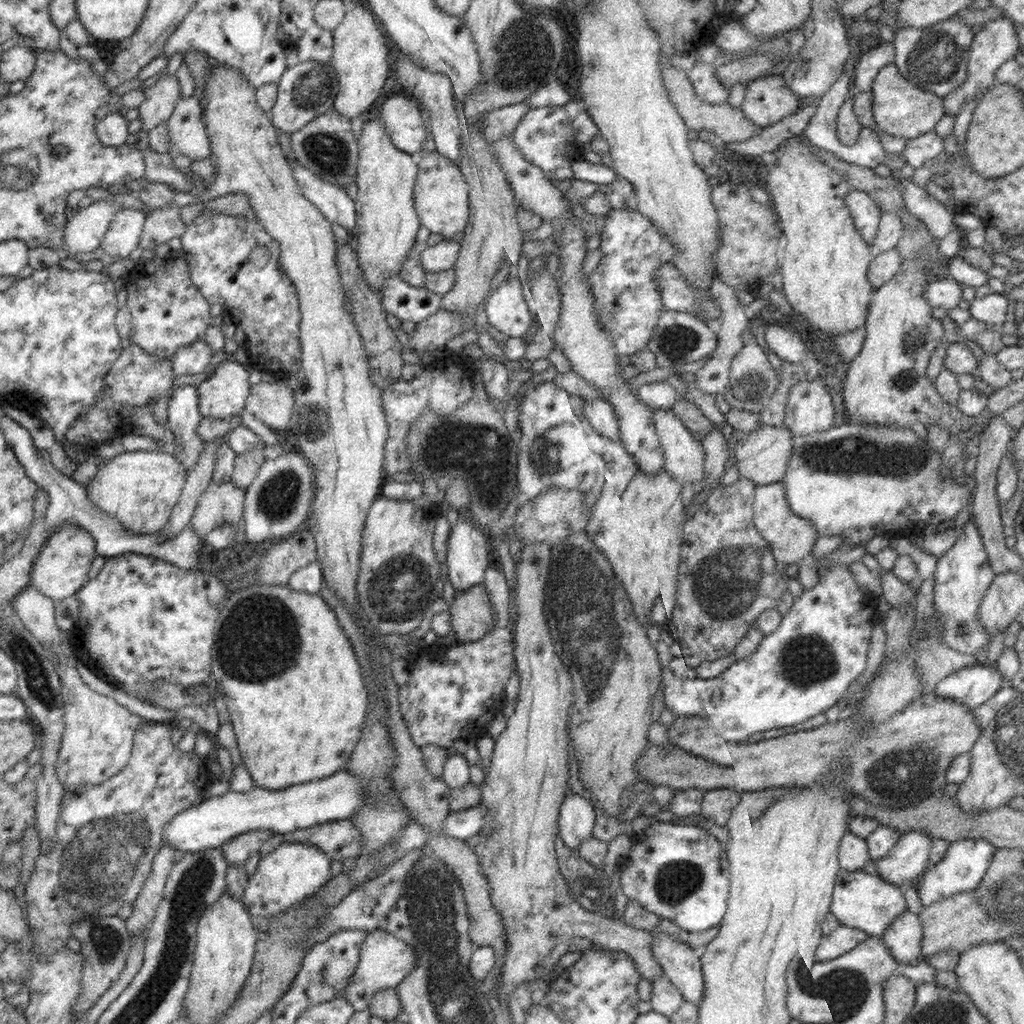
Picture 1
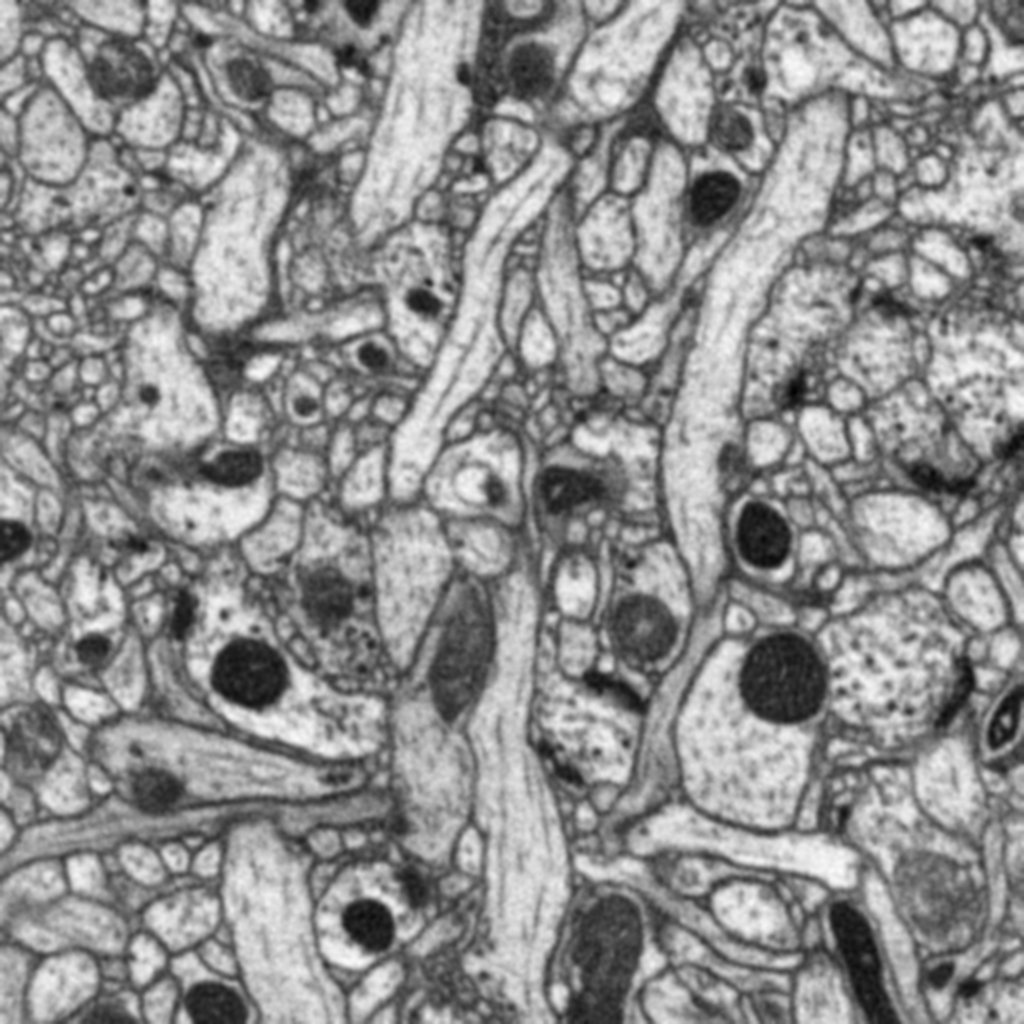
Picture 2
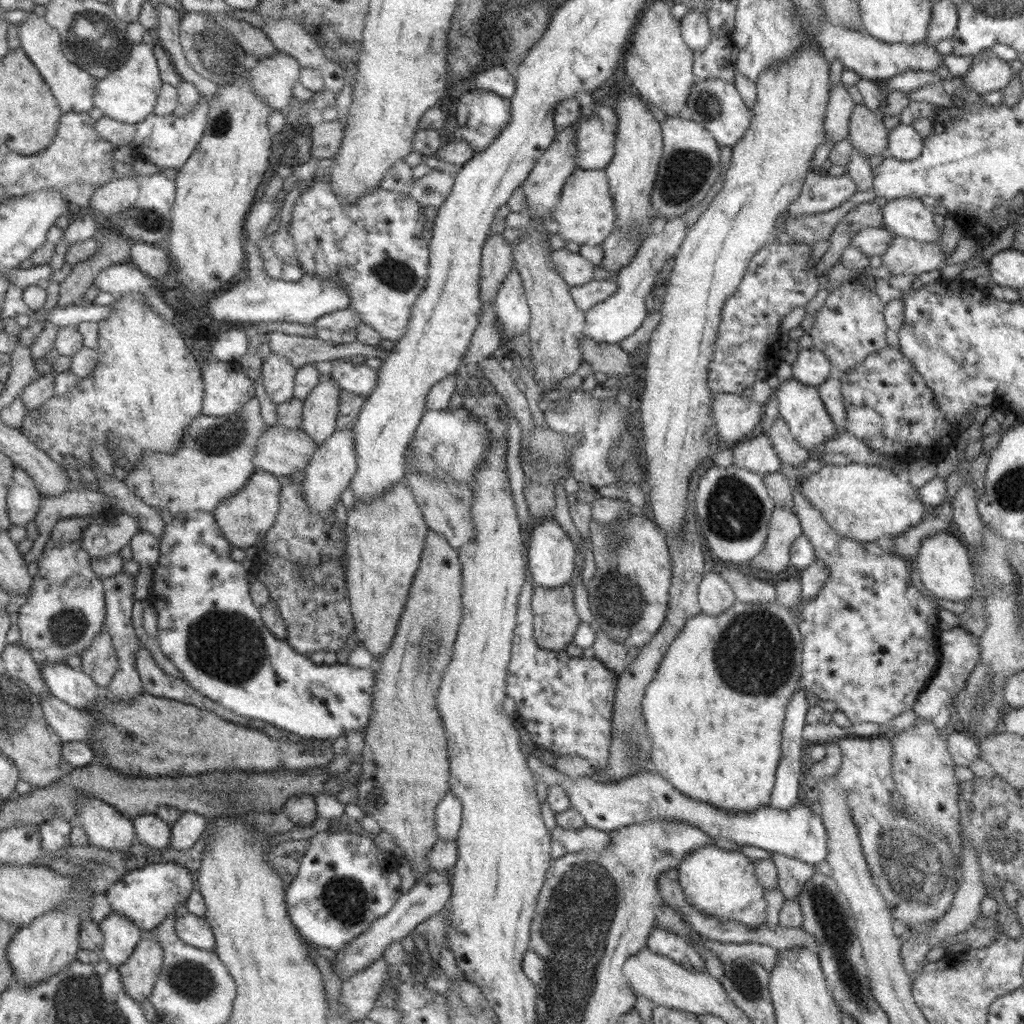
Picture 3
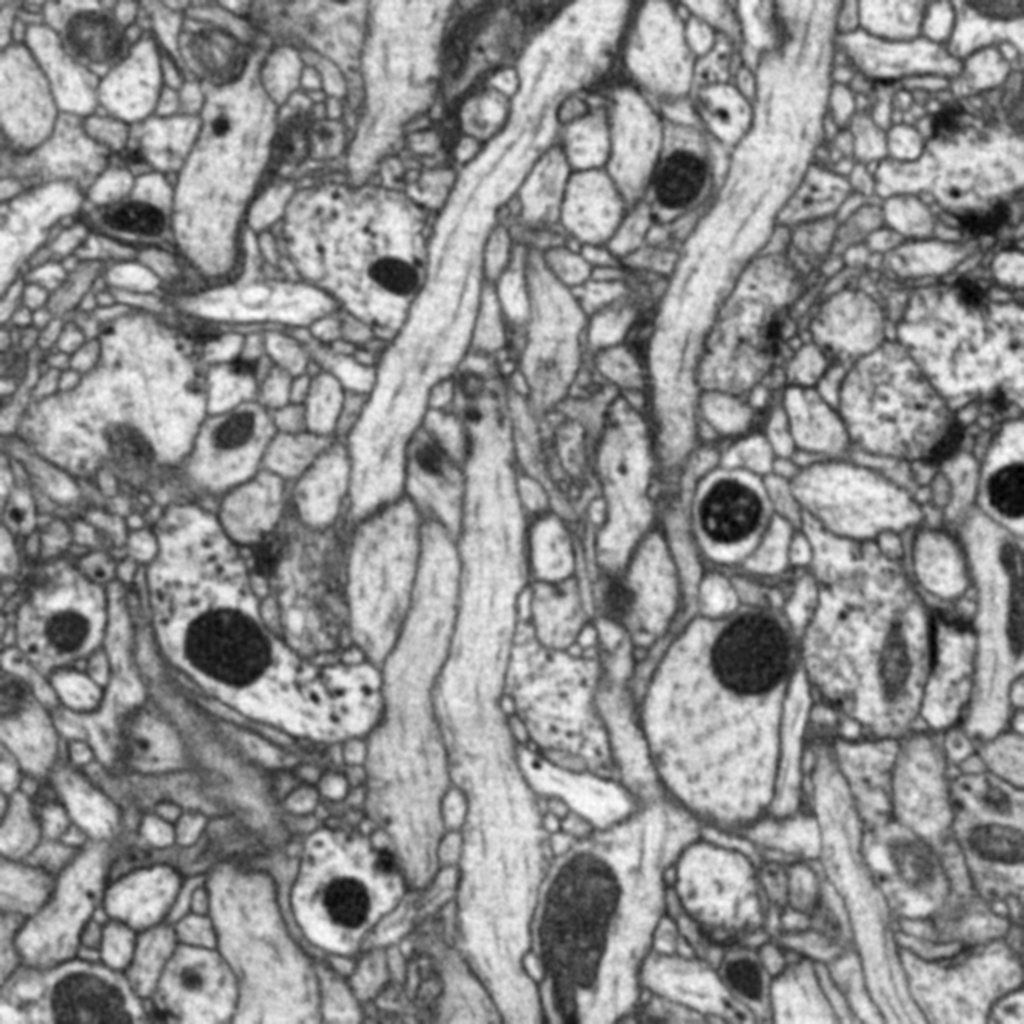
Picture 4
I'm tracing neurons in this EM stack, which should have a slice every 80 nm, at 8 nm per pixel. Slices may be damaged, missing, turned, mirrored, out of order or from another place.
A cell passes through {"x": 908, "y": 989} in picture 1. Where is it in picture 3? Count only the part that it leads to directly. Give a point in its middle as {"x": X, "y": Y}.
{"x": 139, "y": 974}

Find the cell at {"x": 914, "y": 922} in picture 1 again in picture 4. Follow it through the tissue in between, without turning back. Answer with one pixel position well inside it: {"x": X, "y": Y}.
{"x": 117, "y": 942}

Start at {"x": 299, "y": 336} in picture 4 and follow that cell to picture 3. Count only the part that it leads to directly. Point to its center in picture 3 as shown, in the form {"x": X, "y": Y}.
{"x": 360, "y": 380}

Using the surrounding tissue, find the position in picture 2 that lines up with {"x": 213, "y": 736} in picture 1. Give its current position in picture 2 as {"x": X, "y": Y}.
{"x": 831, "y": 775}

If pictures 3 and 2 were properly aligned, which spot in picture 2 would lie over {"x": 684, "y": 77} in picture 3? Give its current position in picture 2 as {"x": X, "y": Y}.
{"x": 710, "y": 104}

